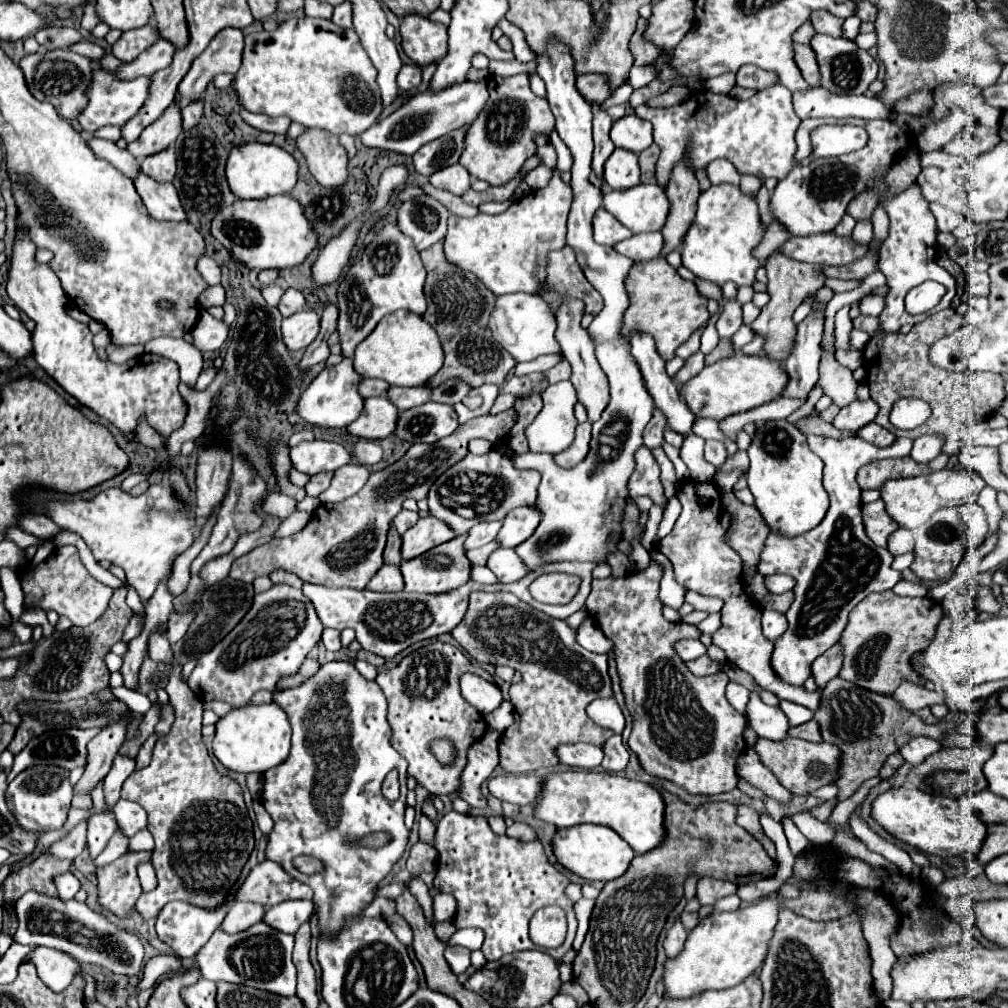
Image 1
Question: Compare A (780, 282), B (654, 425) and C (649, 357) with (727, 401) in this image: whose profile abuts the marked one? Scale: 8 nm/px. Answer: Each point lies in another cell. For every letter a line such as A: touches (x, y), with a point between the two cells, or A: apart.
A: touches (771, 359)
B: apart
C: touches (685, 402)

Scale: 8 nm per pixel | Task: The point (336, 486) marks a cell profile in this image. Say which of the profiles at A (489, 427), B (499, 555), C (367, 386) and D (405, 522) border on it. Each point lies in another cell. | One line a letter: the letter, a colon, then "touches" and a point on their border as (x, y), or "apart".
A: touches (351, 495)
B: apart
C: apart
D: apart

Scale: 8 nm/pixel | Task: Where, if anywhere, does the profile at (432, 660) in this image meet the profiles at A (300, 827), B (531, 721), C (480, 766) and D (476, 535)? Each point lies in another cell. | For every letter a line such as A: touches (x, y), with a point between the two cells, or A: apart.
A: touches (390, 727)
B: touches (467, 655)
C: touches (465, 763)
D: apart

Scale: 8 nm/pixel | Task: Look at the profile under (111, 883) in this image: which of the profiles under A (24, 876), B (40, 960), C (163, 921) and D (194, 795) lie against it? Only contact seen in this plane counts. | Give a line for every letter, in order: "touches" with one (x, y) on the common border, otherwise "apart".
A: apart
B: apart
C: apart
D: touches (137, 899)

